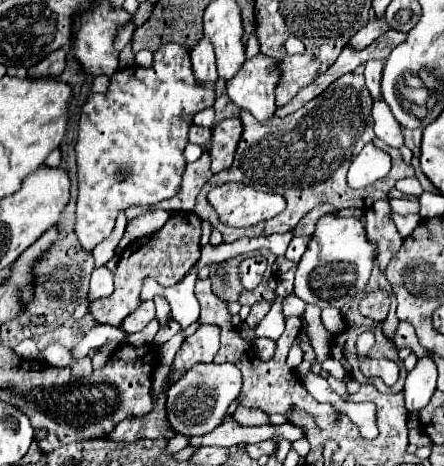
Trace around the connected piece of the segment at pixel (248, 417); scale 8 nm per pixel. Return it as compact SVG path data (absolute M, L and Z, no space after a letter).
M238 407L234 413L234 421L238 425L244 427L252 427L252 425L266 425L268 423L268 415L258 411L258 409L248 409L248 407Z

